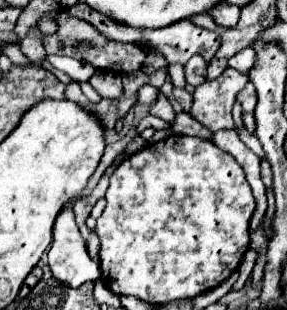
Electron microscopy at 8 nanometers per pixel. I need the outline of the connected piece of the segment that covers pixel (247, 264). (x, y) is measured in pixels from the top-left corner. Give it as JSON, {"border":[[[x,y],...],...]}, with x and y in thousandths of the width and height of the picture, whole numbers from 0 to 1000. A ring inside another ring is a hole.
{"border":[[[868,803],[854,819],[850,832],[843,835],[843,845],[833,858],[833,897],[815,916],[805,939],[829,939],[836,935],[857,913],[868,887],[882,874],[882,865],[889,858],[892,839],[895,839],[899,819],[885,810]]]}

